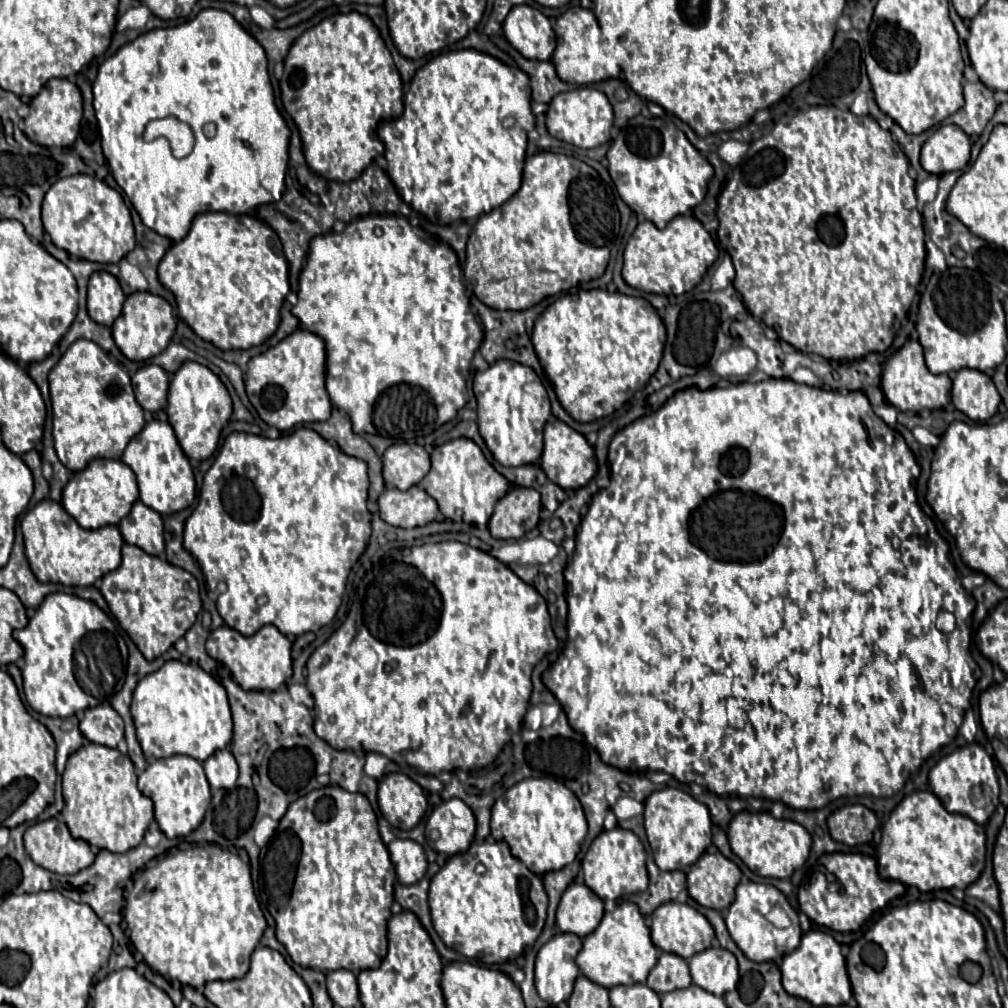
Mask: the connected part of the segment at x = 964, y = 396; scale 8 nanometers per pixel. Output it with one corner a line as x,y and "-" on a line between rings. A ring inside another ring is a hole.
973,369
957,371
953,379
951,399
955,409
973,421
991,419
1001,403
1001,395
997,393
993,381
985,373

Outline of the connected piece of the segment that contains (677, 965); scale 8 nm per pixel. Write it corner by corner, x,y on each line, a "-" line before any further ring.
661,953
657,965
651,969
647,977
647,985
659,995
689,987
691,975
689,975
687,961
673,953

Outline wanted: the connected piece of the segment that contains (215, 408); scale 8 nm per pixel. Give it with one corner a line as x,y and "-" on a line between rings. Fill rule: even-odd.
183,363
177,373
173,373
171,385
169,385
169,405
167,415
169,423
175,431
175,437
183,449
183,453
189,459
209,459
219,443
221,429
231,417
231,397
225,389
225,385
219,381
219,377
199,363

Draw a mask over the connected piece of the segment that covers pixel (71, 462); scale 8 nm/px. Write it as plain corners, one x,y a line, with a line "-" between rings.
75,341
49,373
55,451
69,471
85,469
93,459
121,459
127,443
145,425
129,375
93,341

